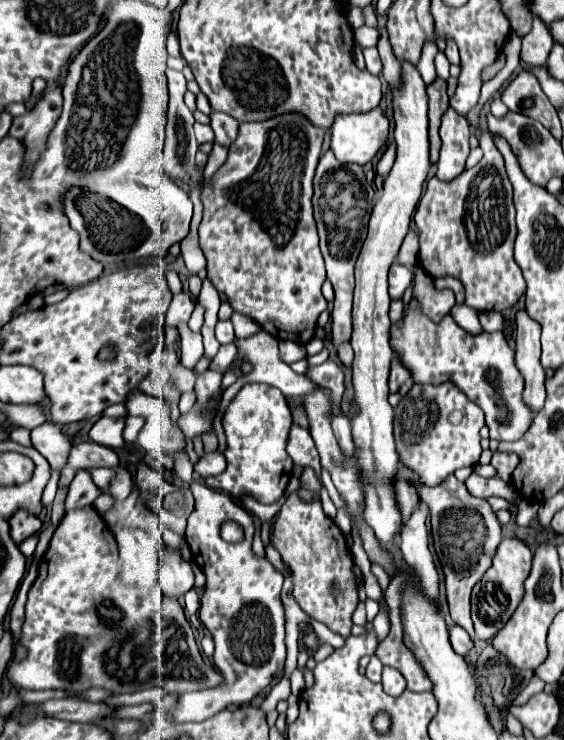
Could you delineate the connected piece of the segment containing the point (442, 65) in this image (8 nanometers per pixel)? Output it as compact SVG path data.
M438 52L438 54L436 54L436 58L434 58L434 66L436 66L438 76L448 78L448 68L450 68L450 62L448 62L448 58L446 58L446 54L444 54L444 52Z

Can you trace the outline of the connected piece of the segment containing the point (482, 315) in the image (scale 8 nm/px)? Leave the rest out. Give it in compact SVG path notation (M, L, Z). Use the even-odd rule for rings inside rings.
M484 310L484 312L478 312L478 318L480 318L480 324L482 324L482 330L486 332L494 332L494 330L500 330L502 332L502 314L500 312L494 312L494 310Z

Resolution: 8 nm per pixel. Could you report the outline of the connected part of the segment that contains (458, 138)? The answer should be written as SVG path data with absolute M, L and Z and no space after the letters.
M448 108L442 116L440 138L442 138L442 150L440 150L436 176L440 180L452 180L454 176L458 176L464 170L464 162L470 152L468 120L464 116L460 116L454 108Z

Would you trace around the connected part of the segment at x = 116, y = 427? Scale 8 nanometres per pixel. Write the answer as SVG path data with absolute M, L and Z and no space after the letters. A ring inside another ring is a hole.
M102 416L90 430L90 438L96 442L96 444L102 444L102 446L118 446L122 448L124 446L124 440L122 440L122 418L108 418L108 416Z

